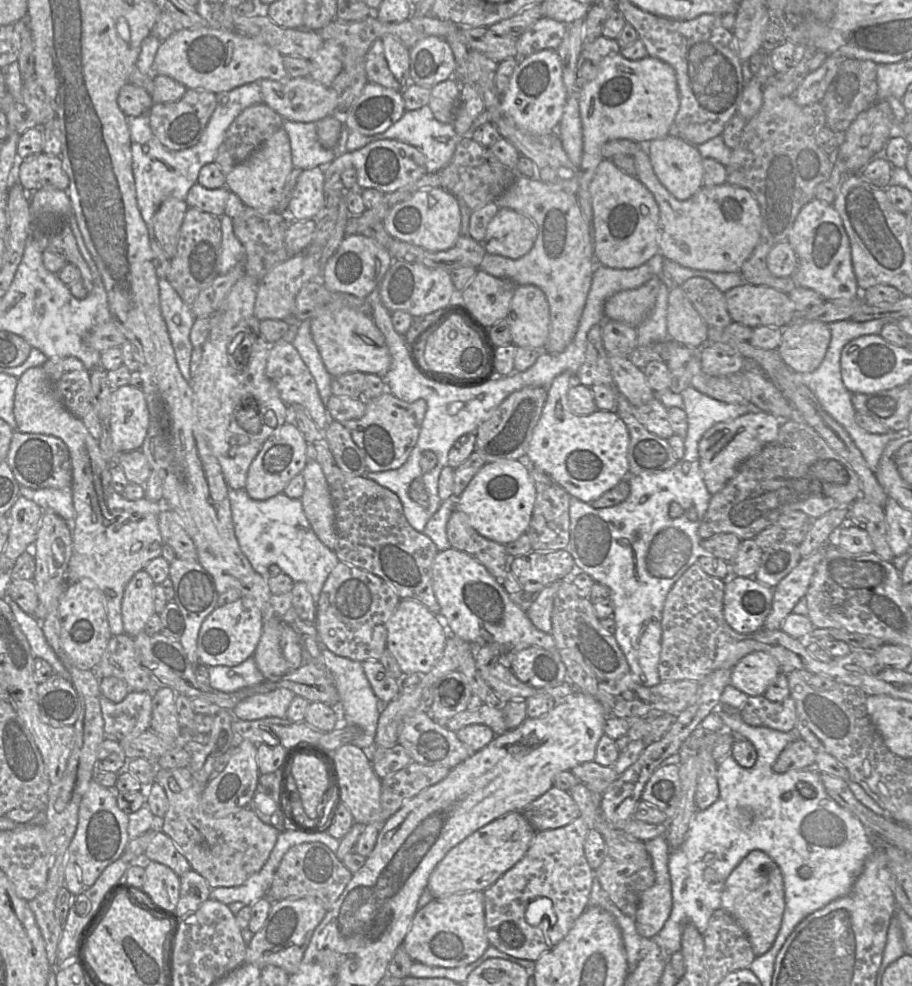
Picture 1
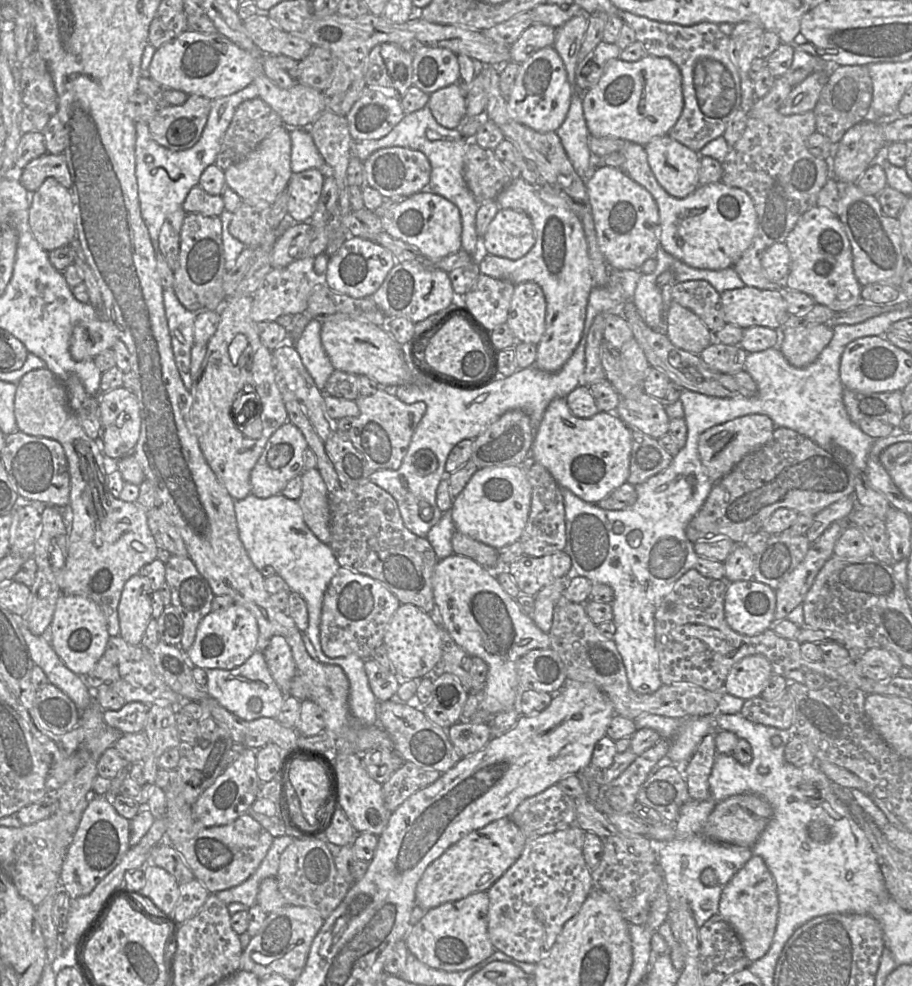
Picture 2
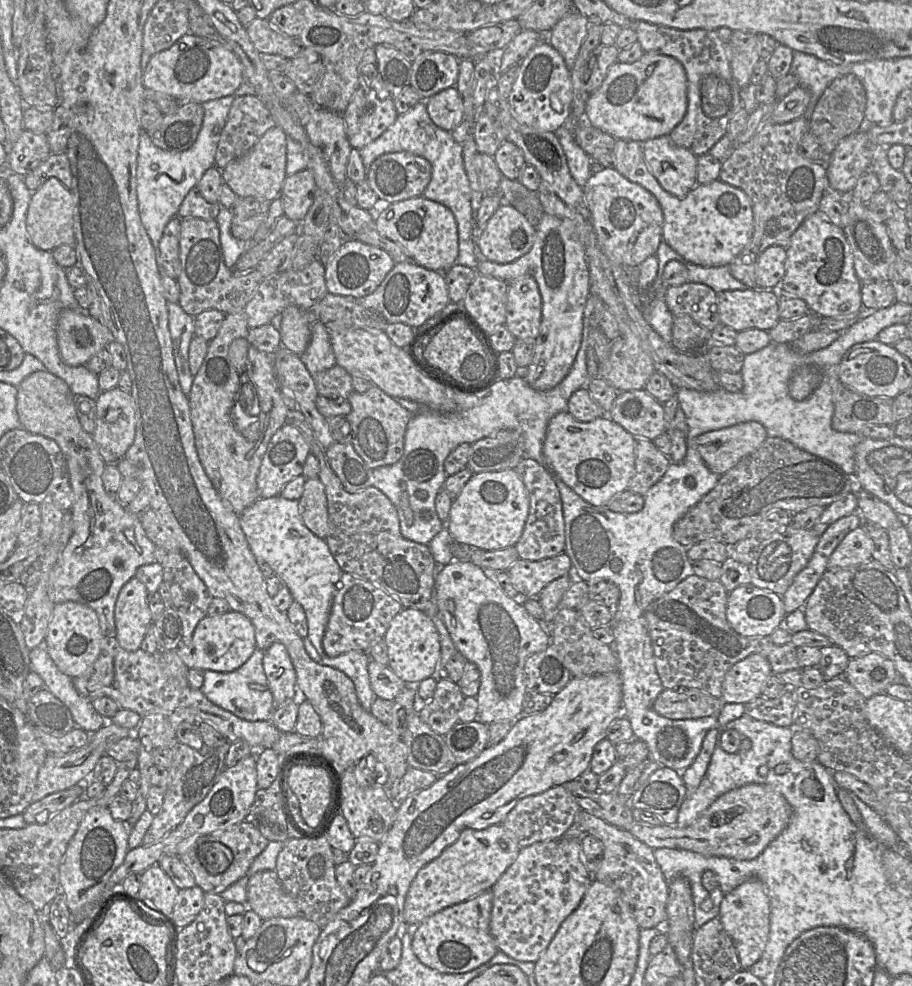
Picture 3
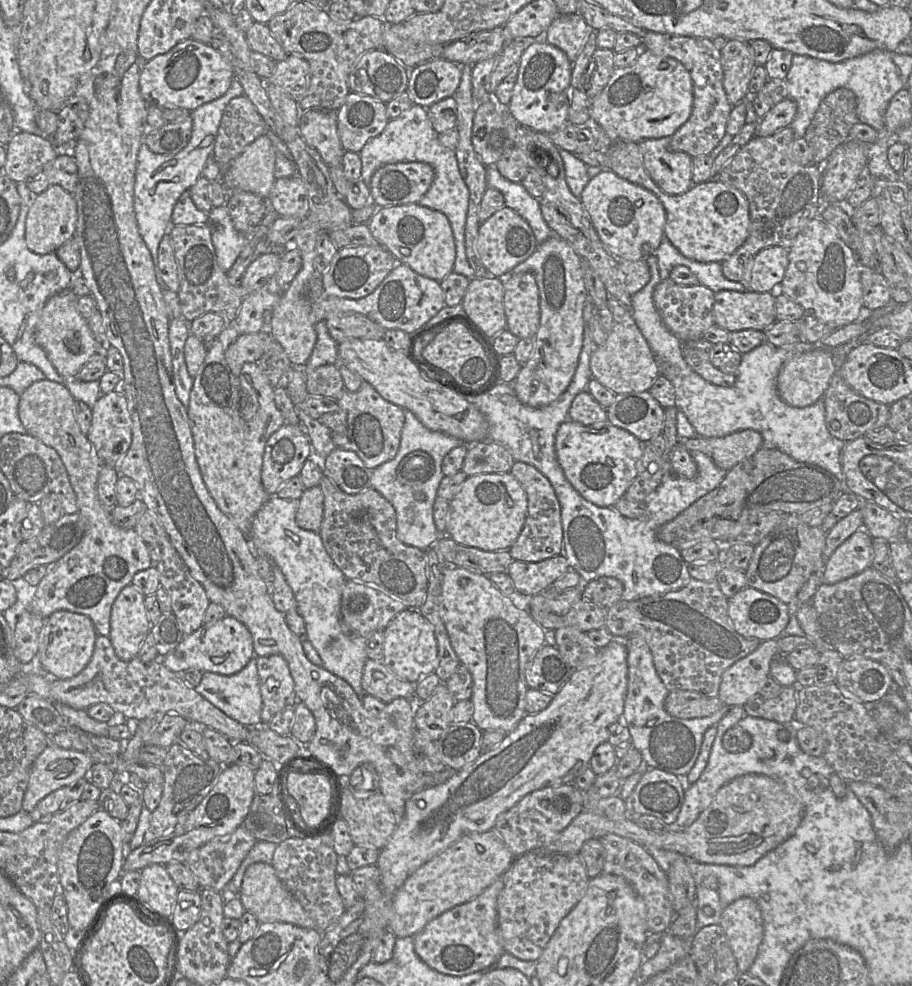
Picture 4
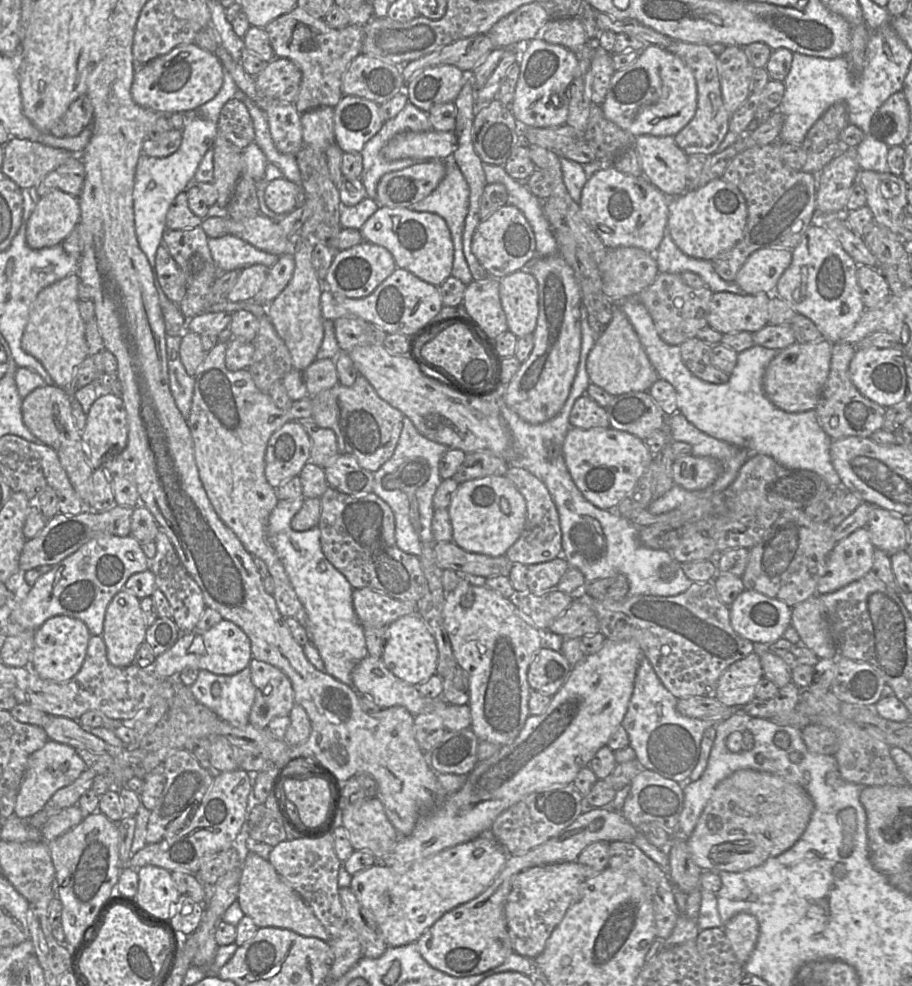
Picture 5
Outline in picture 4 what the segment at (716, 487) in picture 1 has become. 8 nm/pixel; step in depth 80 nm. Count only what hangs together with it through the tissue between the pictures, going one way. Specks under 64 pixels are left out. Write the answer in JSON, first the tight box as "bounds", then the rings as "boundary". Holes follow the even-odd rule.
{"bounds":[679,429,763,471],"boundary":[[[746,429],[724,437],[679,438],[679,443],[688,451],[706,454],[717,467],[729,471],[755,454],[763,445],[763,437],[755,430]]]}

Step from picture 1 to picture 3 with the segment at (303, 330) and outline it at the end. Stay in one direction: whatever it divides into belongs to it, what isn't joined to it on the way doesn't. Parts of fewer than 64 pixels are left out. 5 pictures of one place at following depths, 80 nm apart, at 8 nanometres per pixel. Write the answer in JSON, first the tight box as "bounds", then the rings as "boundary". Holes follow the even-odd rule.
{"bounds":[299,322,336,376],"boundary":[[[320,322],[311,325],[311,341],[299,356],[305,367],[314,376],[336,365],[336,358],[331,346],[331,333]]]}

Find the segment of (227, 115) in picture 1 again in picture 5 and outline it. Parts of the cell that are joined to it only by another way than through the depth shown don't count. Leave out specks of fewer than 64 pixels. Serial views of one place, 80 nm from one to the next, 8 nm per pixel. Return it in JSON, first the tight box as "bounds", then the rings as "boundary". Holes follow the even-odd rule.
{"bounds":[134,68,238,308],"boundary":[[[224,68],[223,85],[218,94],[200,106],[195,111],[181,112],[187,117],[187,124],[183,129],[180,148],[173,154],[156,158],[142,154],[138,160],[134,185],[134,213],[135,227],[139,246],[148,258],[153,270],[154,283],[158,292],[161,308],[171,305],[158,279],[156,269],[156,254],[162,244],[163,235],[167,230],[166,217],[174,199],[193,183],[194,175],[206,152],[214,147],[214,140],[218,133],[218,122],[224,105],[234,97],[238,91],[237,84],[231,73]]]}

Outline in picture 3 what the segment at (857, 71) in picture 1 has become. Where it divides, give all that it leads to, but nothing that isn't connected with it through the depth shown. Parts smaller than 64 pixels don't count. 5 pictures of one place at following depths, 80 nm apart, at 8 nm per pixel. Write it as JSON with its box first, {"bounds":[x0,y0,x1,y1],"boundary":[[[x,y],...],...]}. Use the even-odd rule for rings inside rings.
{"bounds":[809,74,866,156],"boundary":[[[845,74],[834,79],[820,96],[812,116],[809,129],[817,138],[825,155],[830,156],[837,144],[860,129],[865,118],[866,92],[854,74]]]}

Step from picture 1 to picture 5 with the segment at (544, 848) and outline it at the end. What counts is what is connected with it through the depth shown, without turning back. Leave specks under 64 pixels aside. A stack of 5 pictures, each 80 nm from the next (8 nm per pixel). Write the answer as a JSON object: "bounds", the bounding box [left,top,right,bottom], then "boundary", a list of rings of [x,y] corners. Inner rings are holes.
{"bounds":[505,861,586,959],"boundary":[[[577,861],[531,867],[512,879],[511,890],[505,903],[505,917],[515,953],[530,959],[535,959],[541,954],[546,941],[562,921],[586,879]]]}

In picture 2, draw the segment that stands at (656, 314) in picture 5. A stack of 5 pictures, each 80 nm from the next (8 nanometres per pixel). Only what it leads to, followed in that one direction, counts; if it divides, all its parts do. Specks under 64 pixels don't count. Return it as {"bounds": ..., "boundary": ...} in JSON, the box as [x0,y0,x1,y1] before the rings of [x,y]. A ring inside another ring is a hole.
{"bounds":[671,280,726,333],"boundary":[[[706,280],[674,283],[671,299],[695,313],[712,333],[726,324],[721,294]]]}

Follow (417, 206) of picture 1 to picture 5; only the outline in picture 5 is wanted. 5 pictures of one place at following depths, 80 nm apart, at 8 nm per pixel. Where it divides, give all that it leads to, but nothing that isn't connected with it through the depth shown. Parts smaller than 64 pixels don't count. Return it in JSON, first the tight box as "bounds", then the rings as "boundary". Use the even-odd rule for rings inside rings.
{"bounds":[360,206,454,286],"boundary":[[[380,206],[360,229],[364,242],[386,248],[394,257],[396,266],[434,286],[451,276],[454,262],[454,244],[445,220],[435,213],[416,212],[411,208]]]}

